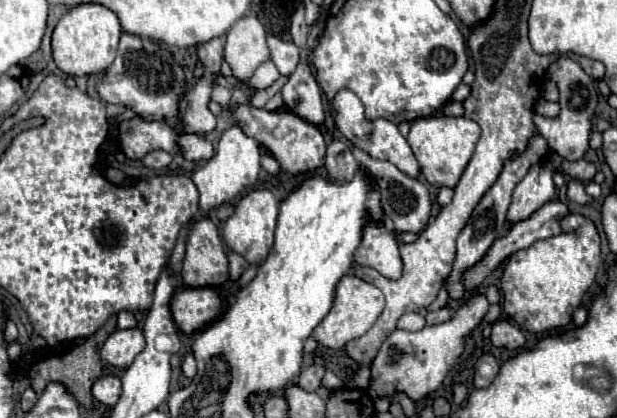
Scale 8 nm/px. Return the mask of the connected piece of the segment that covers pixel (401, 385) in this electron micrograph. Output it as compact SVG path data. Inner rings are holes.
M473 295L461 305L455 317L447 323L423 327L421 331L415 331L415 333L395 329L383 341L377 357L371 363L373 383L369 387L369 395L377 399L377 397L391 395L395 391L403 391L413 401L417 401L425 397L427 393L439 389L447 371L453 367L457 357L463 353L463 337L469 335L477 327L477 323L483 319L487 309L489 309L489 301L485 299L485 295Z

